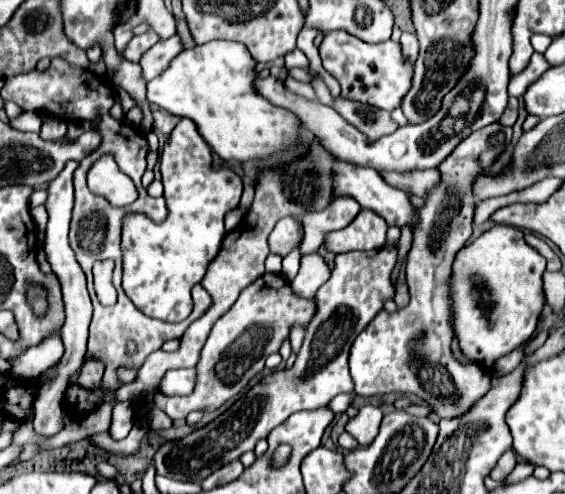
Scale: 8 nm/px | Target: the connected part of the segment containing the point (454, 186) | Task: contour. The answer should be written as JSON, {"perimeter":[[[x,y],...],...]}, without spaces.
{"perimeter":[[[500,123],[486,125],[466,137],[454,153],[440,165],[444,185],[434,189],[420,209],[420,229],[406,259],[406,279],[410,287],[410,303],[398,313],[380,311],[368,327],[352,343],[348,357],[354,391],[358,395],[414,393],[426,401],[440,417],[462,417],[492,387],[490,373],[480,363],[460,363],[452,355],[454,317],[450,297],[450,273],[456,251],[462,249],[472,235],[472,217],[476,199],[472,197],[472,181],[486,171],[496,157],[508,147],[512,127]]]}

